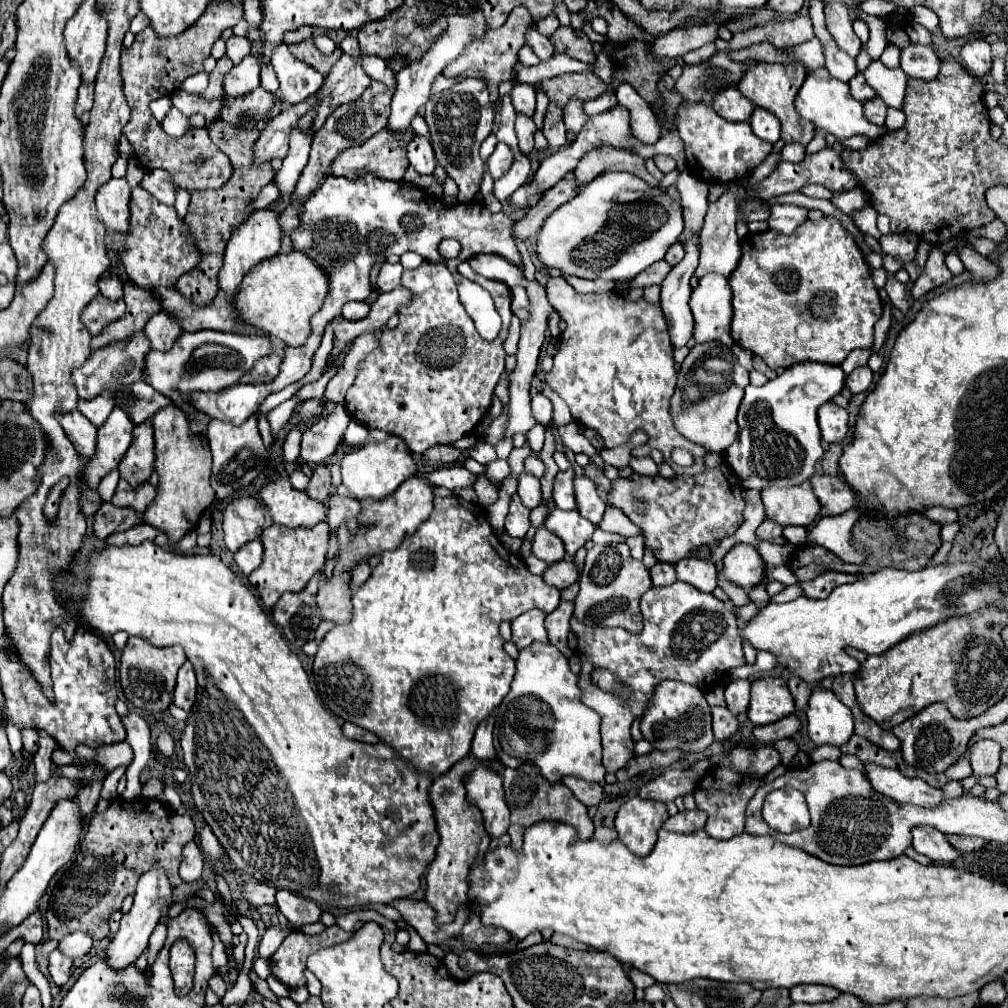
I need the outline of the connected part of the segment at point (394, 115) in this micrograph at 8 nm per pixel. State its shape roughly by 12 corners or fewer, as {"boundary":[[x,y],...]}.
{"boundary":[[480,16],[452,28],[396,74],[386,130],[402,136],[430,96],[432,80],[468,40],[486,32]]}

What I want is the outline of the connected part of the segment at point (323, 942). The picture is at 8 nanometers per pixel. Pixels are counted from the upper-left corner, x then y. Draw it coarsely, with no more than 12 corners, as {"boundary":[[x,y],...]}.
{"boundary":[[336,924],[316,936],[292,932],[270,958],[288,988],[306,986],[306,956],[352,934]]}

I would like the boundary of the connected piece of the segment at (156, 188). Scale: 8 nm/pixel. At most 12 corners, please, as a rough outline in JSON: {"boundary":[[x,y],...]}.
{"boundary":[[152,170],[142,186],[160,202],[174,206],[176,184],[168,170]]}

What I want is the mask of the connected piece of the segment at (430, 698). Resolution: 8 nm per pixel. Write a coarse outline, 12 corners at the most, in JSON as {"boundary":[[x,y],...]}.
{"boundary":[[484,508],[432,518],[314,656],[342,704],[440,776],[510,692],[498,626],[560,590]]}

